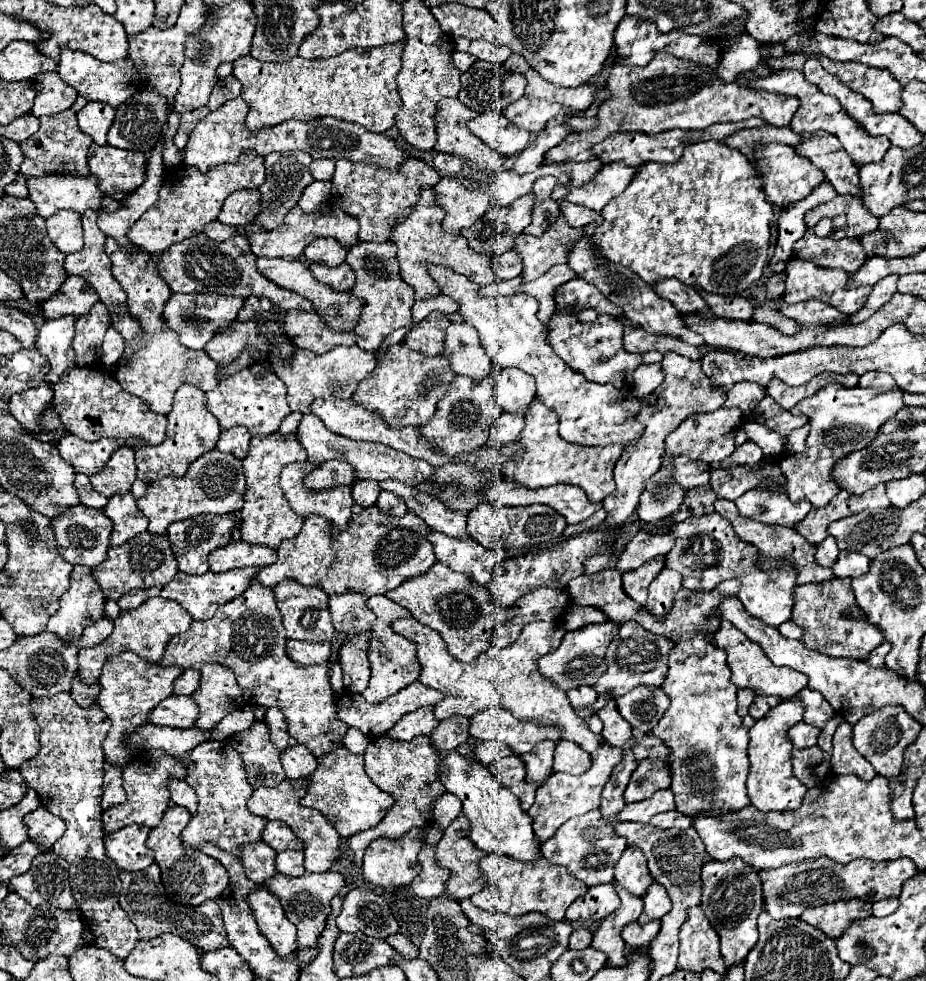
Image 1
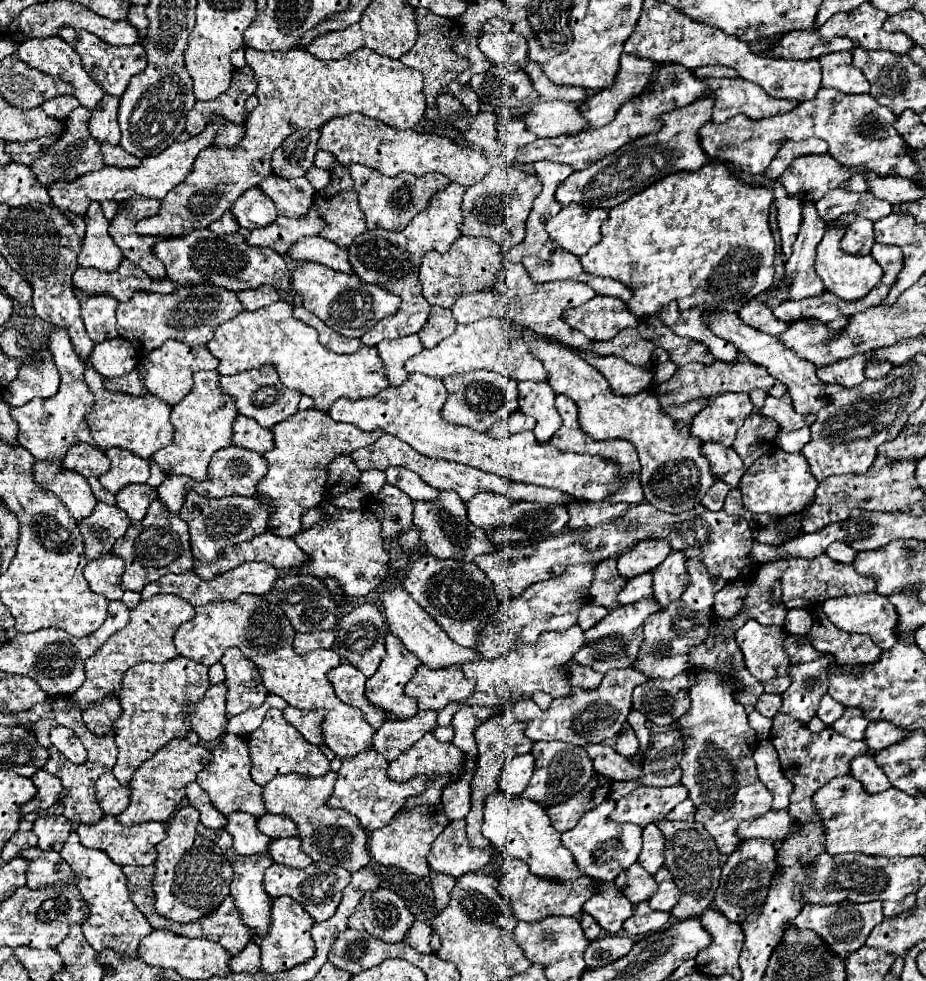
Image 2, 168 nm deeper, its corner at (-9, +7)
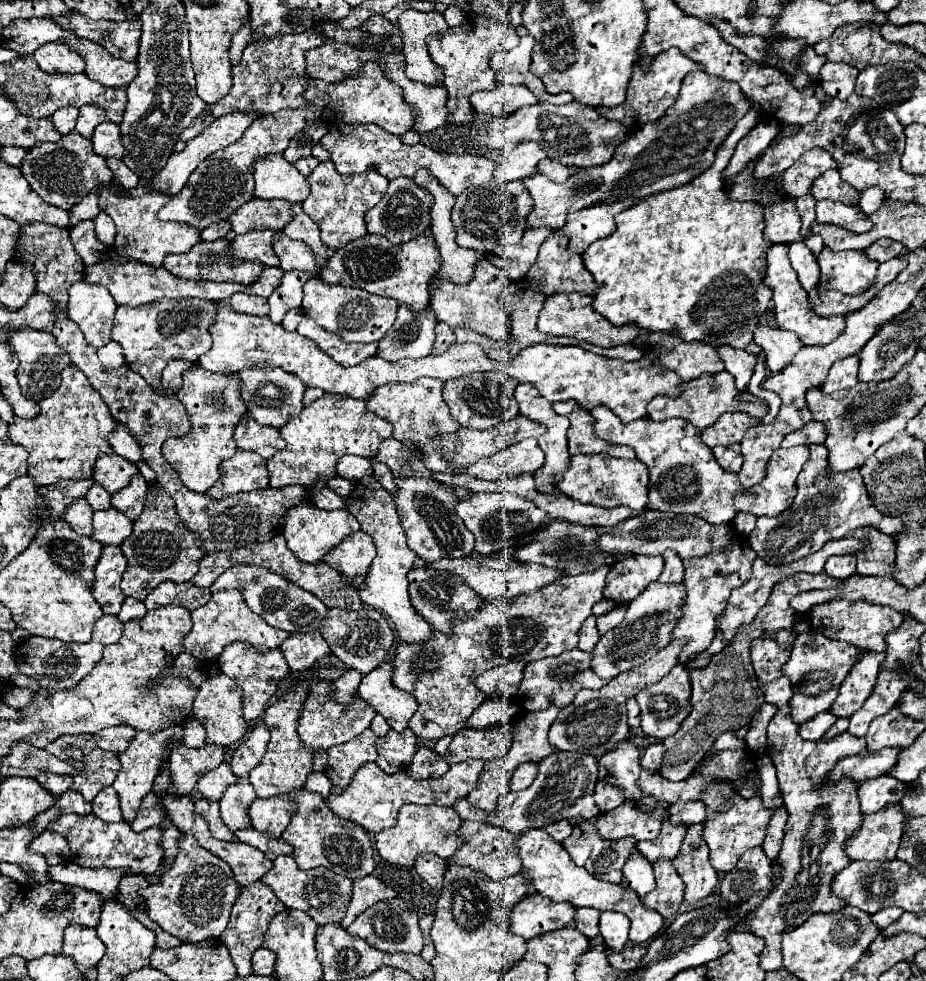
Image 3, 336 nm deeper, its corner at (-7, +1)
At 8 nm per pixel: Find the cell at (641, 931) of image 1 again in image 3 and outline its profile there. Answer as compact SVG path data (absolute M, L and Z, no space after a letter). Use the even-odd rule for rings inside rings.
M526 829L526 831L522 831L518 835L518 839L514 841L514 845L518 849L518 857L522 859L522 869L524 869L526 877L530 879L532 887L540 895L544 895L544 897L548 897L552 901L574 903L574 907L594 907L598 911L606 911L608 909L608 911L624 913L632 921L630 941L634 945L650 941L662 929L664 919L656 911L646 909L642 905L640 897L634 891L626 889L622 885L616 885L616 883L594 879L584 867L574 865L574 861L570 859L570 855L562 847L562 843L554 841L544 829Z

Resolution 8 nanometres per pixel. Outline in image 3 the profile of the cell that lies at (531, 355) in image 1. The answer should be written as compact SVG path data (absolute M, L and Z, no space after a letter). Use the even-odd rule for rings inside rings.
M594 407L588 411L594 419L596 437L612 445L628 445L636 457L648 467L648 509L672 511L676 515L698 515L708 523L728 523L734 519L734 495L744 491L736 473L726 473L718 467L712 449L702 443L700 429L684 419L666 419L662 423L642 417L632 423L622 423L608 407Z

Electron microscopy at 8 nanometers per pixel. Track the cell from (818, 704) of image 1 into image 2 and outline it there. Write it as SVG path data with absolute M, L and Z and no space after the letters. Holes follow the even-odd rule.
M824 695L822 701L820 701L820 709L818 709L818 717L826 723L826 725L832 725L834 721L838 721L844 713L844 705L840 705L838 701L834 701L832 697Z

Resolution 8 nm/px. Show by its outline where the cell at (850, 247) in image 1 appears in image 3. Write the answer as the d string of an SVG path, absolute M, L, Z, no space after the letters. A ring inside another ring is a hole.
M878 239L876 243L872 243L868 249L864 249L862 253L868 257L868 259L874 259L874 261L888 261L892 257L898 257L900 251L902 251L902 243L898 241L890 241L890 239Z

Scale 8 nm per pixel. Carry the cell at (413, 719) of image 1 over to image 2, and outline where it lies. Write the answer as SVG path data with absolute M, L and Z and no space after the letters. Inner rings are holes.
M418 711L412 719L394 721L386 719L374 735L374 749L384 755L386 761L394 761L408 751L424 733L436 727L436 711Z

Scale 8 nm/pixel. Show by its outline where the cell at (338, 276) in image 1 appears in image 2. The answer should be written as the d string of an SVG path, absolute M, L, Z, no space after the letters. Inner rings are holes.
M318 235L302 237L300 241L296 241L296 245L292 245L288 255L294 261L320 263L320 265L326 265L326 267L330 267L334 271L352 273L346 249L340 249L336 243L332 243L328 239L322 239Z

